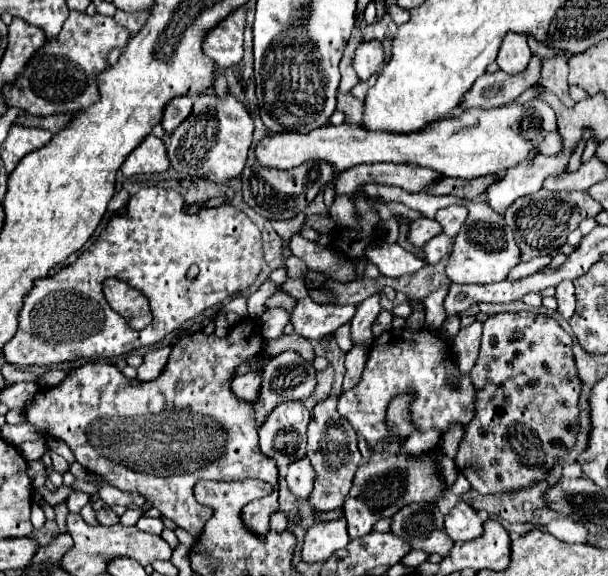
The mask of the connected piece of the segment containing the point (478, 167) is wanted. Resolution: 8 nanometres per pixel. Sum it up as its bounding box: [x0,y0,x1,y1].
[256,100,556,178]

